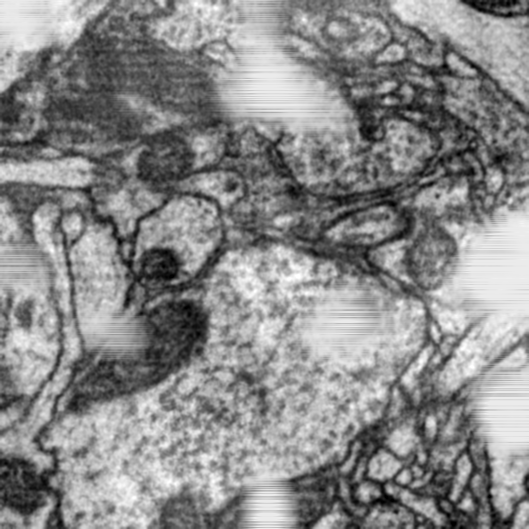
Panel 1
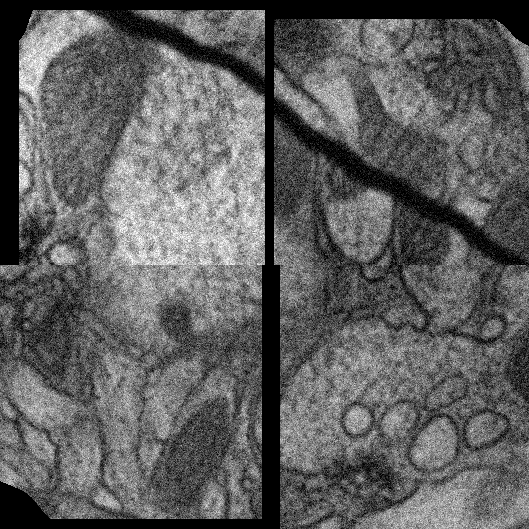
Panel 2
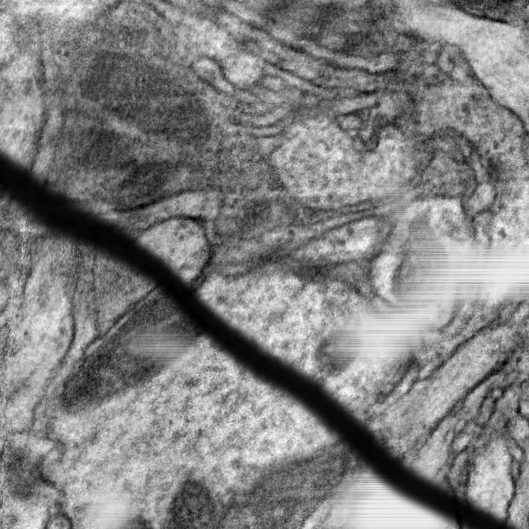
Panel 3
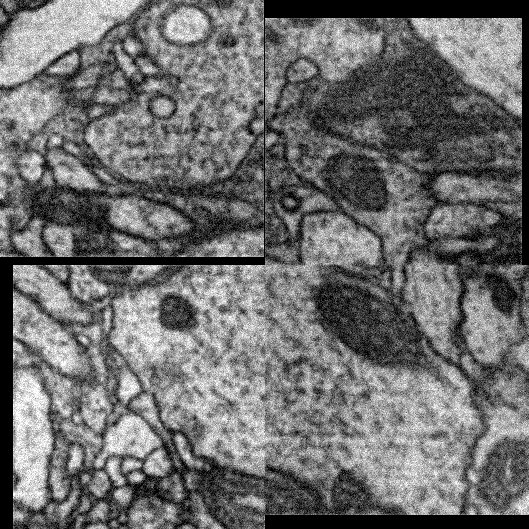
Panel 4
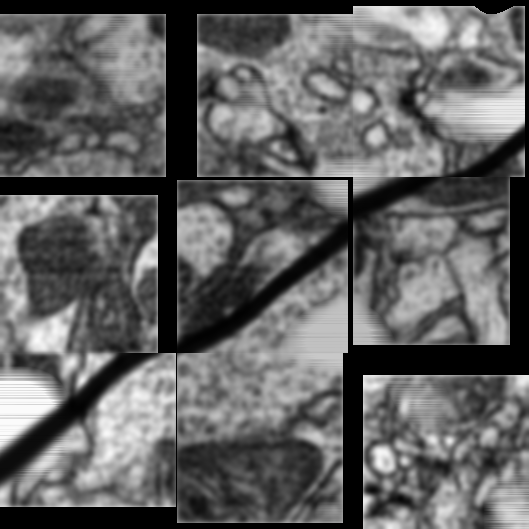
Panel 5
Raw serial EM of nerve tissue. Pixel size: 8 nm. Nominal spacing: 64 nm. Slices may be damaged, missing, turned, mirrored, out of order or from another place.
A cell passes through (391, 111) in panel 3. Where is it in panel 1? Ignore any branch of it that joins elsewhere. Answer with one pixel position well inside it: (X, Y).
(408, 93)

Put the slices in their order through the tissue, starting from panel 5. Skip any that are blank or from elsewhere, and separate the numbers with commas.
5, 2, 4, 1, 3

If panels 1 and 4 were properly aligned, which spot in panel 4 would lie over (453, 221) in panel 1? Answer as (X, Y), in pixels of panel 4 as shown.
(74, 213)

